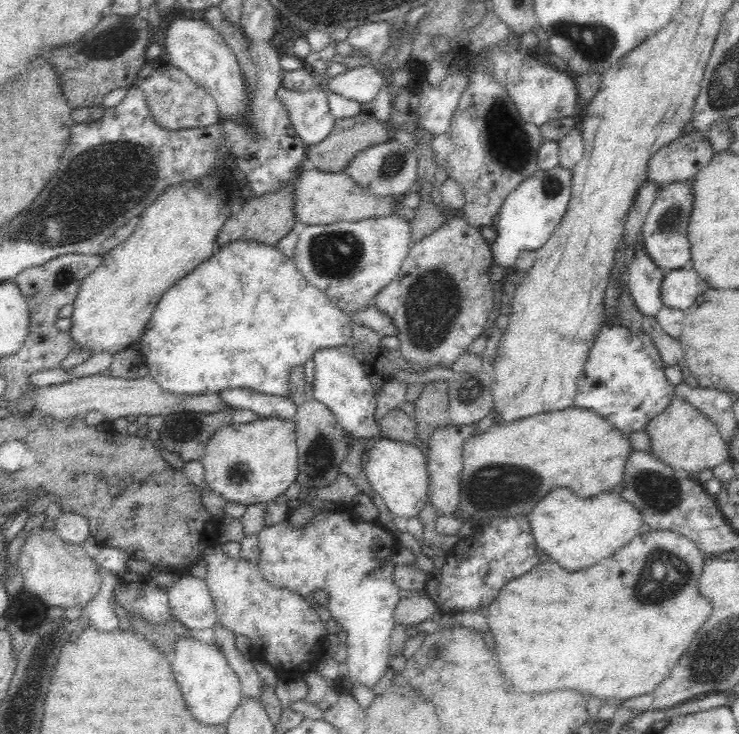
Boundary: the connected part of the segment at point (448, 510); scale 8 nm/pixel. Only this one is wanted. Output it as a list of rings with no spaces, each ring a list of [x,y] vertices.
[[[475,424],[450,425],[436,429],[429,440],[429,458],[427,471],[429,474],[429,487],[427,488],[429,502],[432,503],[439,516],[454,515],[459,518],[460,496],[460,470],[462,470],[462,444],[466,438],[473,435]]]

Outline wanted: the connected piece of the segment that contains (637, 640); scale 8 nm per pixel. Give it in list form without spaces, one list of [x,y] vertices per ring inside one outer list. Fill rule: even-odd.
[[[650,530],[642,535],[638,534],[626,546],[610,556],[610,559],[606,558],[600,564],[584,568],[580,572],[566,572],[556,562],[544,562],[544,564],[534,566],[523,576],[506,583],[488,606],[488,616],[485,619],[487,628],[490,628],[490,634],[494,638],[494,646],[496,646],[494,650],[496,650],[496,658],[502,668],[502,674],[506,676],[506,680],[512,686],[516,686],[518,692],[528,692],[528,694],[542,694],[542,692],[550,692],[550,690],[570,688],[584,696],[585,699],[592,696],[603,702],[623,702],[642,694],[652,693],[658,684],[668,676],[671,668],[674,668],[678,658],[685,654],[696,632],[712,613],[712,602],[698,593],[699,579],[705,562],[706,556],[686,537],[672,531]]]

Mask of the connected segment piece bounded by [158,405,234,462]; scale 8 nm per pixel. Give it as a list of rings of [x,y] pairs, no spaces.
[[[232,406],[204,414],[201,412],[175,412],[163,417],[158,445],[163,451],[176,452],[184,462],[201,460],[210,437],[219,429],[233,423]]]

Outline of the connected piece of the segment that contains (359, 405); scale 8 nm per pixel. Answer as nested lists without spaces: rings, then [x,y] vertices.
[[[347,344],[333,348],[320,348],[312,358],[316,366],[312,398],[332,411],[334,419],[344,431],[348,432],[350,438],[369,440],[381,436],[380,428],[374,419],[377,398],[374,397],[368,370],[361,364],[359,358],[360,355],[354,351],[354,347]]]

